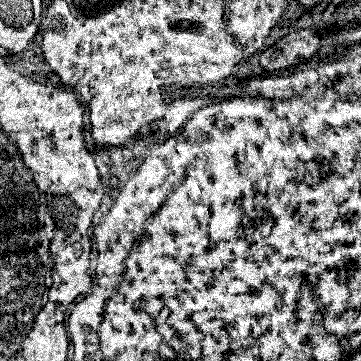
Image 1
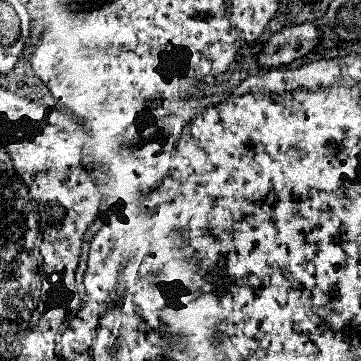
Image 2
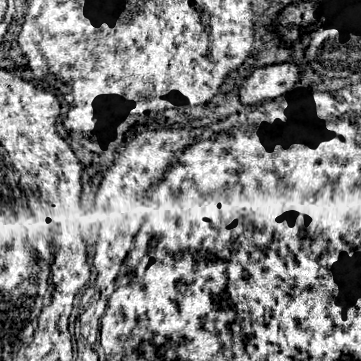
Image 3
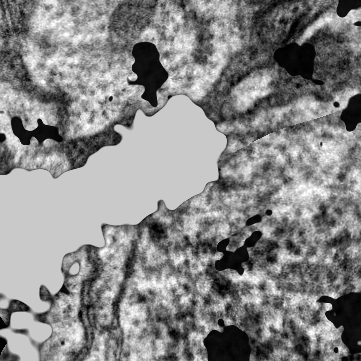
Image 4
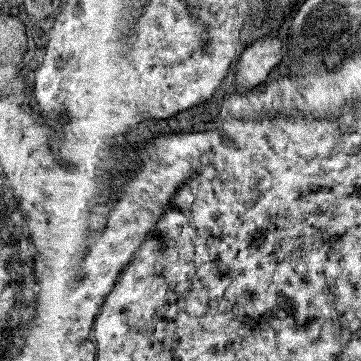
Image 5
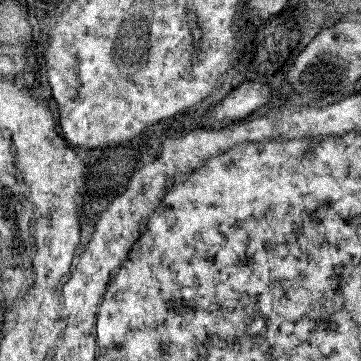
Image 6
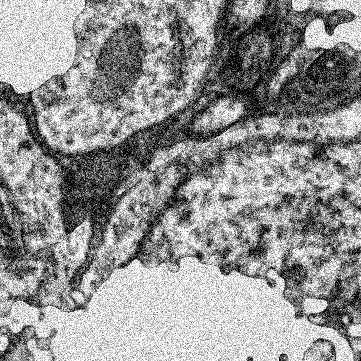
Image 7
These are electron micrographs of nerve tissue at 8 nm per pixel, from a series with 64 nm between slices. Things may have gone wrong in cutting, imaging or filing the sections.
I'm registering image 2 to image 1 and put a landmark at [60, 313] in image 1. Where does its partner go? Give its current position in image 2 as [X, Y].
[50, 331]

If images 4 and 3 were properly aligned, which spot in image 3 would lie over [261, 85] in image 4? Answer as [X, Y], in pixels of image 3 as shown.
[267, 84]

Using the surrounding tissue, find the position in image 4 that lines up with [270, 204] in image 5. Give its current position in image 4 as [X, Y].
[284, 217]

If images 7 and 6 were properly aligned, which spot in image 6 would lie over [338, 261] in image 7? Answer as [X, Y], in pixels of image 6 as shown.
[322, 275]

